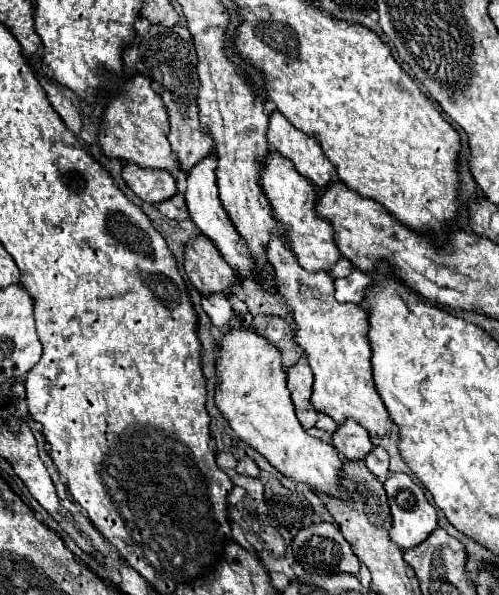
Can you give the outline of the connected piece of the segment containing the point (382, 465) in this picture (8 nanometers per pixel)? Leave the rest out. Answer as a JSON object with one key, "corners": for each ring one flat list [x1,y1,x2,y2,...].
{"corners":[[375,446,373,452,365,458,367,462,367,468,381,480,385,480,389,476,389,454,381,448,381,446]]}

